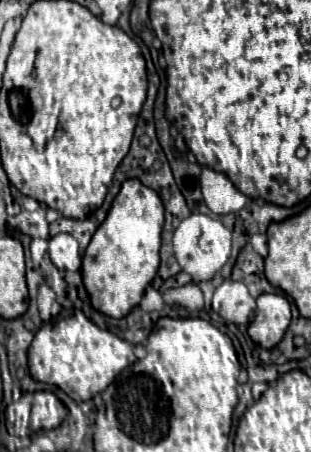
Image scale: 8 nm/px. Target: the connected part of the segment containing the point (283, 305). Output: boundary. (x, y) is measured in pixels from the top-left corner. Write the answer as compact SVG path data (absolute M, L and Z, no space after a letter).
M261 294L257 298L257 310L249 322L247 334L261 348L275 348L291 322L291 304L281 294Z

